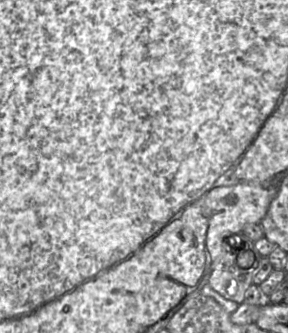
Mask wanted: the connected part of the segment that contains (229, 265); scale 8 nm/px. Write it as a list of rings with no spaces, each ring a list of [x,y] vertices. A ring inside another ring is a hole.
[[[242,232],[231,233],[224,238],[221,251],[212,262],[207,283],[224,298],[241,304],[261,258],[254,242],[247,236]],[[241,249],[249,249],[255,253],[255,265],[240,268],[236,264],[236,255]]]

